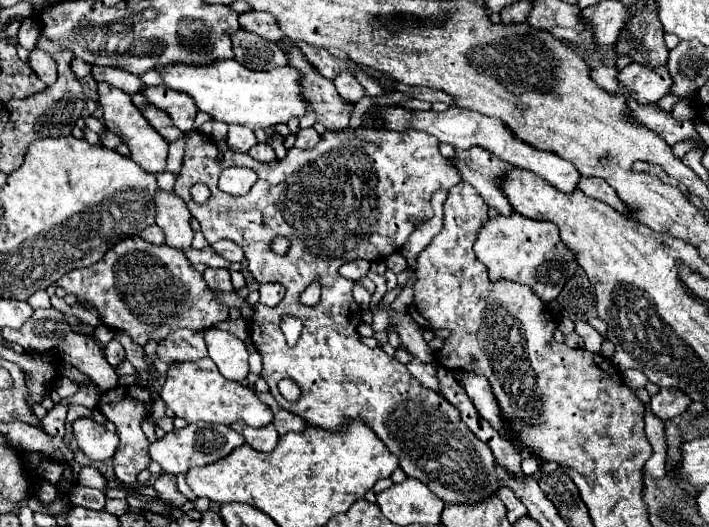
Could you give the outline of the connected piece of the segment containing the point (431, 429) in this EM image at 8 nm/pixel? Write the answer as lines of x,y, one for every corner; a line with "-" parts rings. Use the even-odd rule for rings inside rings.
370,127
348,129
348,131
326,131
316,147
312,147
312,149
308,149
308,151
300,151
300,149
292,147
292,149
288,149
288,155
286,155
284,161
274,161
274,163
268,163
268,165
258,163
258,161
254,161
250,155
242,155
242,153
234,153
234,151
224,151
224,153
220,153
218,147
210,141
208,135
202,135
202,133
196,133
196,131
194,131
192,135
188,135
188,143
186,143
186,151
184,151
184,165
182,165
180,179
176,181
174,191
184,199
184,203
186,203
188,209
190,209
190,213
200,221
202,233
204,233
204,237
206,237
206,241
208,241
210,245
216,243
216,241
220,241
220,239
230,239
230,241
238,243
238,245
244,249
244,255
246,255
246,259
248,259
248,269
250,269
252,277
254,277
258,283
282,283
282,285
286,287
286,297
284,297
276,307
264,307
262,303
256,303
256,305
254,305
254,315
250,315
250,337
252,337
256,349
258,349
260,355
262,355
262,373
260,373
260,375
262,375
262,379
270,385
270,393
274,395
274,399
276,399
284,409
292,411
294,415
300,415
308,425
324,427
324,429
328,429
328,431
338,431
348,419
360,419
362,423
366,423
366,425
384,441
384,445
390,449
390,453
400,459
400,467
404,469
404,473
406,473
408,477
414,477
414,479
422,481
424,485
428,485
430,491
436,493
436,495
438,495
442,501
446,501
446,503
476,503
476,501
482,501
482,499
490,497
492,493
496,493
496,491
500,489
498,477
496,477
496,473
494,473
494,455
492,455
490,447
488,447
486,443
482,443
480,439
476,439
476,435
466,427
466,423
460,419
458,409
456,409
452,403
448,403
440,393
428,391
422,383
416,383
416,379
412,379
412,375
408,375
406,365
402,365
402,363
398,363
394,357
386,355
380,347
370,349
370,347
366,347
366,345
360,341
358,325
362,323
362,311
360,311
360,305
352,299
352,281
338,275
338,269
340,269
344,263
348,263
348,261
354,261
354,259
380,261
380,259
386,259
388,255
396,253
396,251
406,243
406,239
412,235
412,231
416,229
416,227
414,227
414,221
416,221
416,219
430,219
430,217
434,215
434,209
432,209
432,205
430,205
432,193
434,193
436,189
450,189
450,187
454,187
454,185
460,183
460,181
462,181
462,179
456,175
456,167
452,167
452,163
450,163
446,157
442,157
442,153
440,153
440,149
438,149
438,139
422,131
410,130
396,132
385,129
370,129
-
218,155
222,155
222,163
216,163
216,157
218,157
-
226,167
252,167
252,169
256,169
258,179
256,179
256,183
252,185
252,189
250,189
248,195
244,195
244,197
234,197
234,195
226,195
224,191
218,189
218,175
220,175
222,169
226,169
-
196,181
204,181
204,183
210,187
210,191
212,191
212,197
210,197
210,201
208,201
206,205
196,205
196,203
192,201
192,197
190,197
190,187
192,187
-
278,237
286,237
286,239
290,241
288,251
282,253
282,255
278,255
278,253
272,251
272,241
278,239
-
314,279
318,279
320,285
322,285
322,297
320,297
318,305
314,305
314,307
304,307
304,305
298,303
298,295
300,295
-
282,315
294,315
294,317
298,317
298,319
302,319
302,323
304,323
302,335
300,335
300,339
298,339
298,343
296,343
294,347
290,347
290,345
286,343
284,333
282,333
282,329
280,329
280,317
282,317
-
282,379
292,379
292,381
300,387
302,393
300,393
300,399
298,399
298,401
288,403
288,401
282,397
282,393
278,391
278,381
282,381

